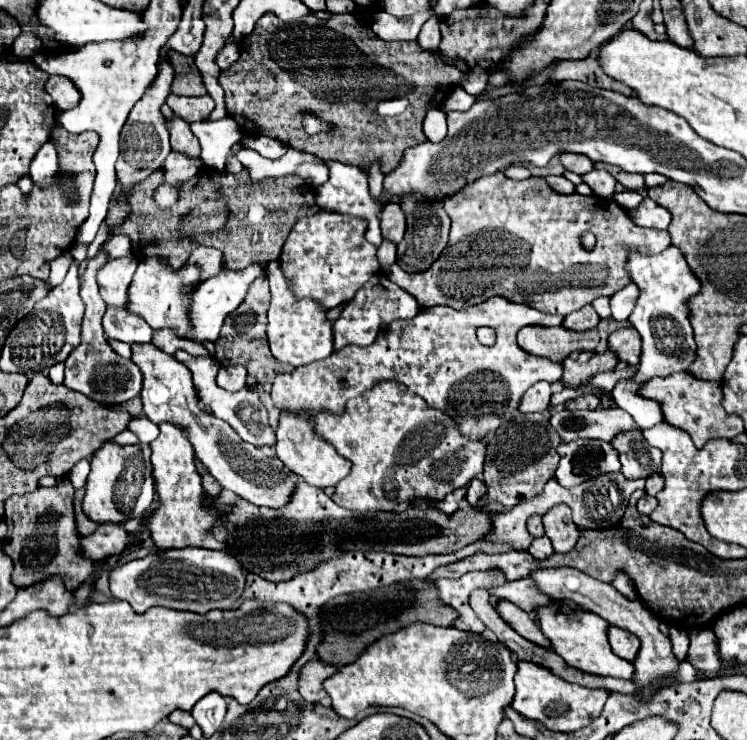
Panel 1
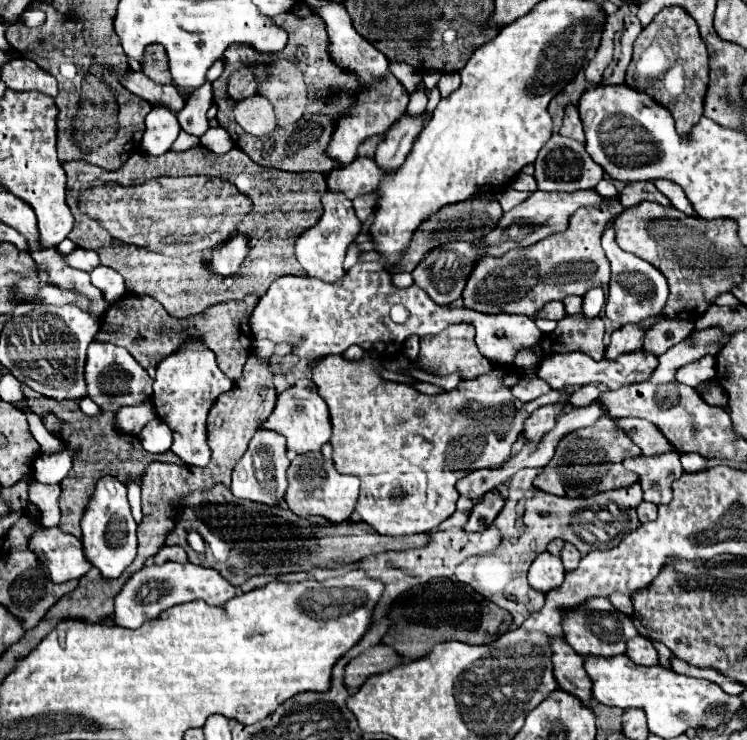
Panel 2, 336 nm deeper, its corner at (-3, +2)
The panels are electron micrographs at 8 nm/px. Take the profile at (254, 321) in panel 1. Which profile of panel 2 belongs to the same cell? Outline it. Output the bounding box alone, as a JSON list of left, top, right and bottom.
[94,295,258,381]

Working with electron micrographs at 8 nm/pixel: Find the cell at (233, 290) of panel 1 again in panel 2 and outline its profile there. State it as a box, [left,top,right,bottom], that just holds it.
[152,339,234,467]

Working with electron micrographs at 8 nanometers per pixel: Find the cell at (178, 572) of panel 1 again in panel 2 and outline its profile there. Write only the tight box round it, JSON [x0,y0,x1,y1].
[114,563,236,629]

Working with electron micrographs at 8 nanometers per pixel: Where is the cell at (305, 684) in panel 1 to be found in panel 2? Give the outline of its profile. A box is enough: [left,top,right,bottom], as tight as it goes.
[346,645,402,689]

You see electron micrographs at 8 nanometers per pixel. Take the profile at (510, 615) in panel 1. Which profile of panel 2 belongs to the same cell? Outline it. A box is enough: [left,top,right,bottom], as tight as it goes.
[552,639,592,707]

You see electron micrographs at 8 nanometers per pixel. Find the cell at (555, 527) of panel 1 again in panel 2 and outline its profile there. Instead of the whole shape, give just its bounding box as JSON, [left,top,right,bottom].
[560,543,580,571]

